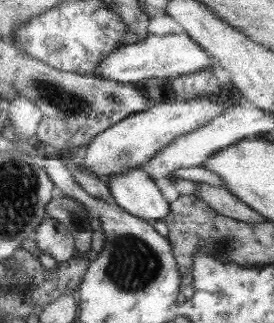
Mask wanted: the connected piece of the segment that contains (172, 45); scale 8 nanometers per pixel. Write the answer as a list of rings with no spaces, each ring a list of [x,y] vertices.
[[[170,33],[164,35],[148,35],[146,39],[116,48],[112,54],[100,60],[94,68],[94,76],[102,79],[119,81],[129,85],[136,84],[142,91],[147,81],[164,78],[176,78],[188,73],[198,73],[202,69],[213,69],[214,59],[194,41],[188,34]]]

